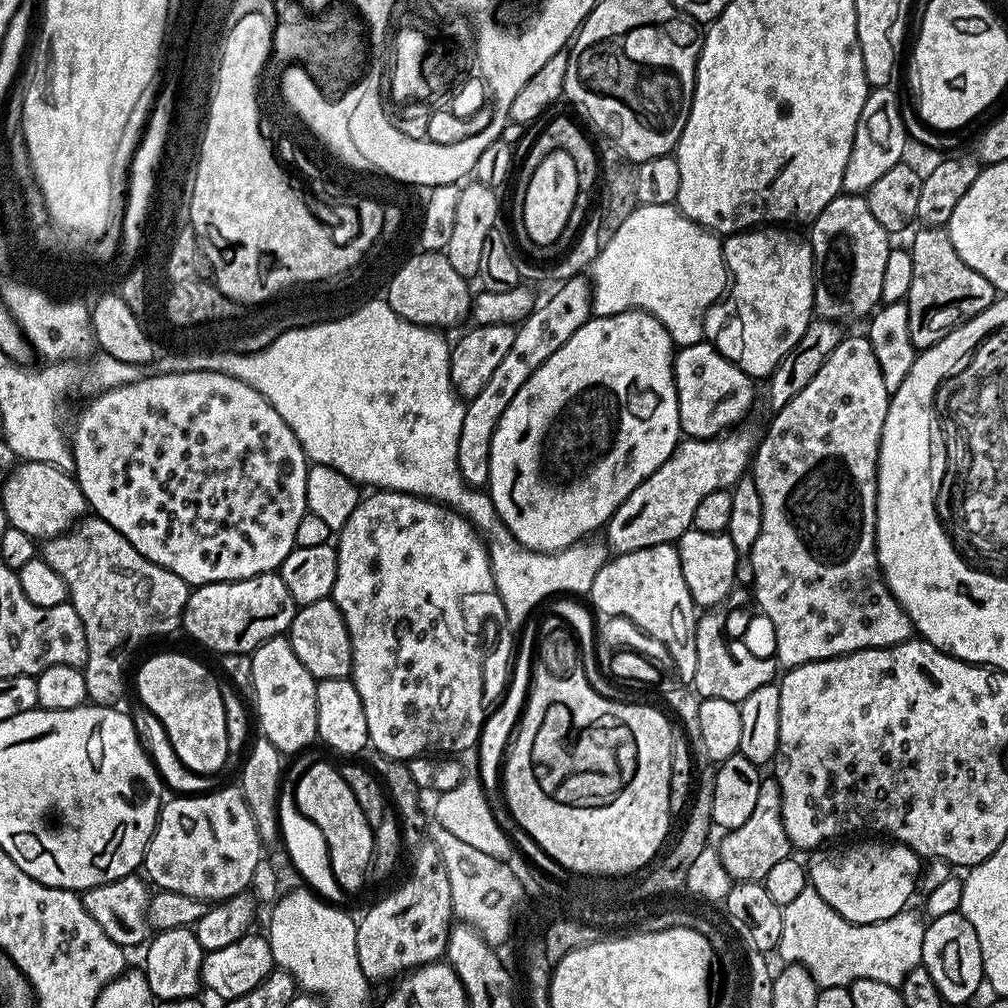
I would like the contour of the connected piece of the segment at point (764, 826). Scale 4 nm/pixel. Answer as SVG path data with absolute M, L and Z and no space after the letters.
M764 778L760 781L758 799L754 805L754 814L742 822L742 826L729 828L718 843L722 866L732 877L733 881L758 880L763 881L766 874L778 862L789 859L793 846L788 840L786 826L782 826L782 798L780 788L775 779Z

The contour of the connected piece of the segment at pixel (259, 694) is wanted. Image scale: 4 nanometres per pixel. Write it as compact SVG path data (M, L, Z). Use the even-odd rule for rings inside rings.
M287 635L275 636L251 652L254 674L252 675L252 692L256 696L254 720L260 723L259 735L265 740L274 742L282 754L303 752L317 739L318 698L316 697L317 681L302 666L294 646L290 646Z

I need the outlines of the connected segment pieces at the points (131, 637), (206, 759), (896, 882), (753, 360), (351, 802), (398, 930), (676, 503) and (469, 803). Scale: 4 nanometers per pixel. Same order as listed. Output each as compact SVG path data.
M88 514L76 521L66 532L59 532L49 540L43 541L42 558L66 582L67 603L78 610L82 626L88 631L88 663L84 665L88 700L94 704L115 705L124 696L124 667L128 655L143 640L151 636L164 636L181 627L190 586L178 574L142 558L110 522L98 515Z
M160 652L157 656L142 661L140 669L136 672L136 692L140 695L139 703L162 722L170 745L186 767L190 771L209 777L230 759L226 738L226 710L220 693L222 684L221 681L216 681L217 673L213 672L202 661L195 660L184 652Z
M880 838L865 840L868 840L865 844L852 844L849 848L836 849L836 846L828 846L823 850L813 851L809 855L812 857L806 860L810 887L818 890L826 906L842 914L842 918L846 918L851 924L877 924L905 911L909 907L908 899L916 892L916 879L920 876L920 864L922 865L922 857L904 844L895 842L883 844L880 841L883 839Z
M761 226L751 229L746 233L734 232L731 236L723 237L724 245L724 261L728 267L728 275L730 277L730 287L727 289L726 295L711 304L708 312L704 315L704 340L715 346L729 362L734 366L738 366L738 370L742 370L747 376L753 378L767 378L771 376L772 371L778 366L778 362L782 362L782 358L786 358L786 354L790 354L790 350L794 350L794 346L802 338L802 334L806 334L806 326L810 326L810 322L814 319L814 290L818 287L818 277L814 271L812 262L812 246L807 239L804 240L800 236L795 236L792 231L785 230L780 226Z
M316 763L298 778L296 808L322 830L326 845L329 846L330 866L333 867L338 886L345 894L358 891L364 884L364 875L369 875L372 866L376 836L372 823L366 814L362 814L362 806L358 806L358 798L354 798L350 786L346 786L346 778L342 778L335 763Z
M422 843L412 860L412 873L393 892L388 892L364 917L359 917L356 925L358 934L358 963L362 965L362 974L370 982L376 980L395 981L409 973L413 968L423 964L437 963L448 951L448 936L454 927L454 915L450 892L450 882L447 880L446 866L440 857L439 850L432 843Z
M737 426L721 435L711 436L708 440L693 440L691 438L681 439L676 445L676 449L614 510L614 514L609 518L606 525L606 543L613 553L633 552L634 550L646 550L646 546L662 546L663 544L675 544L680 539L683 532L687 532L693 527L695 522L694 514L702 498L715 491L731 489L736 484L741 475L749 471L752 457L756 450L758 436L748 429L748 426Z
M466 756L461 759L461 764L464 768L463 780L454 786L453 790L439 795L437 804L435 804L434 818L440 822L442 827L467 845L477 848L492 858L505 862L514 861L515 856L518 856L517 849L514 847L509 833L504 832L498 822L494 820L489 797L485 795L484 788L480 784L477 759Z

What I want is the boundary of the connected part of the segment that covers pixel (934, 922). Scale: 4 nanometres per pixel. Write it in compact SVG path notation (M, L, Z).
M958 912L931 918L924 929L922 942L922 966L934 978L945 1005L964 1004L985 983L982 946L978 946L978 934L966 917Z

